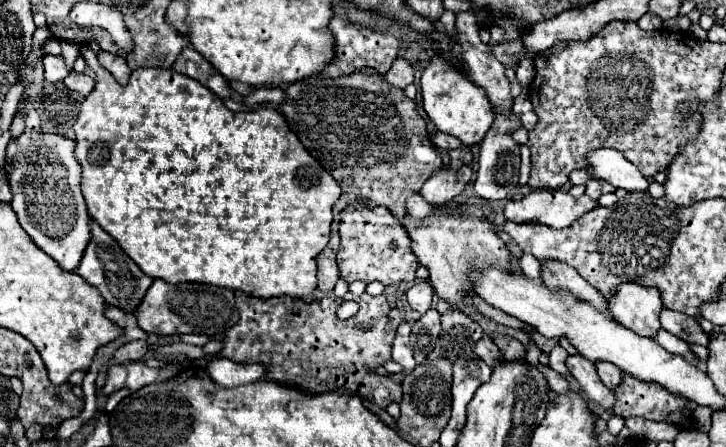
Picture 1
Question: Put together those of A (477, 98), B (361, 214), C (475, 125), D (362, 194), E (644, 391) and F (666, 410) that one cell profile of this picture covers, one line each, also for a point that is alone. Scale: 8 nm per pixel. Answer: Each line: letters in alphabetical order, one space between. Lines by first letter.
A C
B
D
E F

